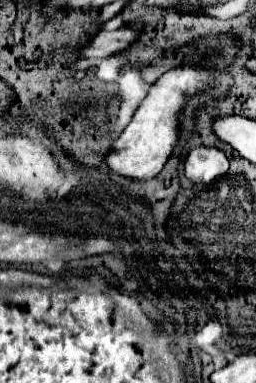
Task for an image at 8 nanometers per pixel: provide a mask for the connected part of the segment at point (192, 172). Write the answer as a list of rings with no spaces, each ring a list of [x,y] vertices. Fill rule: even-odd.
[[[195,146],[185,158],[185,176],[193,184],[209,184],[229,170],[229,160],[223,150],[209,146]]]

